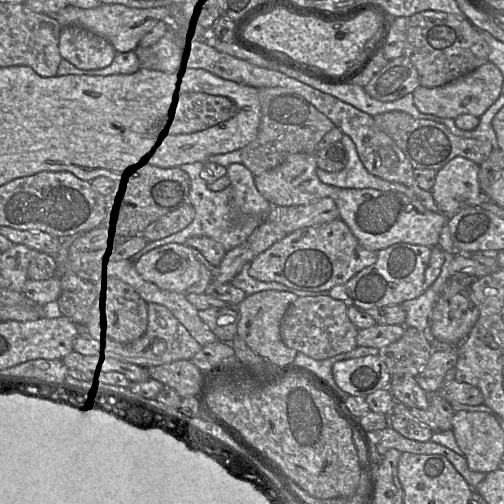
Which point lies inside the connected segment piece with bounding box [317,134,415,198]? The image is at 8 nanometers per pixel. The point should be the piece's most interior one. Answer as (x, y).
(354, 175)

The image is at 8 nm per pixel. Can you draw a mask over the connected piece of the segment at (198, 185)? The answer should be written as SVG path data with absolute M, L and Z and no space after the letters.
M205 162L186 164L179 168L190 176L190 202L196 211L196 217L194 221L182 231L160 240L150 241L147 244L148 251L152 251L155 248L169 243L185 244L190 238L205 236L221 243L225 251L228 252L244 243L253 231L264 221L264 216L246 216L232 208L232 185L219 192L210 190L209 184L201 177L201 172L206 168Z

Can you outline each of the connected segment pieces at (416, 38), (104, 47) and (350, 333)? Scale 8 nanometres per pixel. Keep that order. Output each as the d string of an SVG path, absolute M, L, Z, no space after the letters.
M426 10L408 17L404 53L415 66L420 85L437 87L466 75L489 61L490 47L466 17Z
M77 25L61 28L58 50L63 59L84 70L107 67L115 55L108 40Z
M330 296L298 297L292 303L281 322L281 338L289 348L315 360L325 360L349 352L358 345L358 329L347 315L348 305Z

